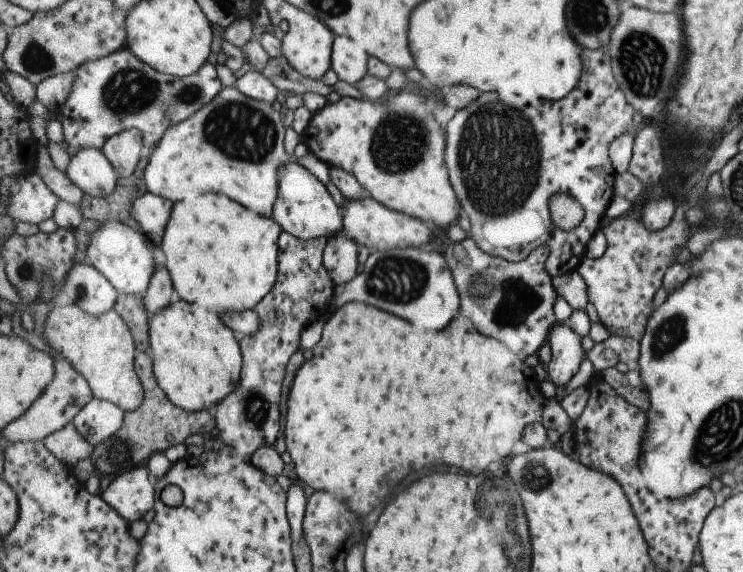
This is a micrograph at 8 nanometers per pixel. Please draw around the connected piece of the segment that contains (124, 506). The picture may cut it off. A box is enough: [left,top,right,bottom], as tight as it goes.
[101,465,155,523]

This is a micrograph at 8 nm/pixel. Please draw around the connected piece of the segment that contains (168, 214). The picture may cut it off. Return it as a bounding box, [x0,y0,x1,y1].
[132,192,174,249]

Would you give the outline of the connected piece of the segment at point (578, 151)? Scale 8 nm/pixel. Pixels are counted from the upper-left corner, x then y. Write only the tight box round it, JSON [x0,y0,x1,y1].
[447,49,636,277]

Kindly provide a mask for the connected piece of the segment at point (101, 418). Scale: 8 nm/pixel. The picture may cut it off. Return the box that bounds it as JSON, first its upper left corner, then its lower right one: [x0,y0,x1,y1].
[72,399,125,446]

